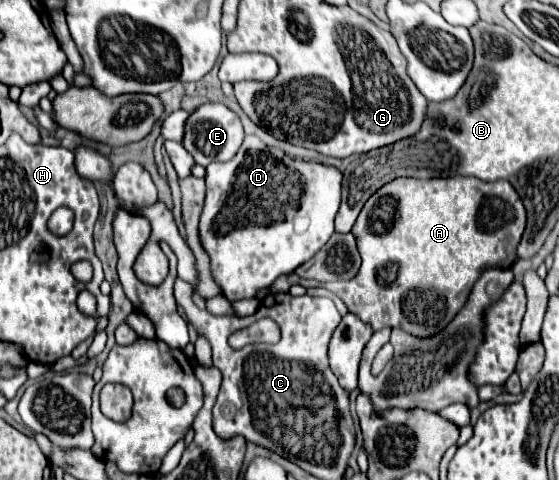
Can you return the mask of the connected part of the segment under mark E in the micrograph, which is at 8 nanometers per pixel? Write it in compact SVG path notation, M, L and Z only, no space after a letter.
M206 102L202 106L198 106L186 120L184 124L184 148L192 154L194 162L208 166L210 162L226 162L234 156L234 152L238 152L240 144L244 140L244 130L240 124L240 118L226 108L224 104L214 104L214 102Z

